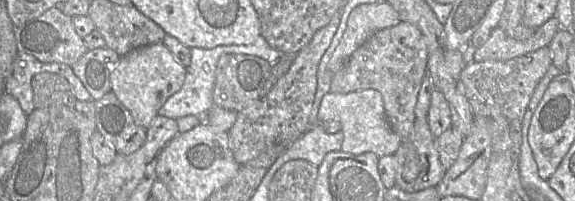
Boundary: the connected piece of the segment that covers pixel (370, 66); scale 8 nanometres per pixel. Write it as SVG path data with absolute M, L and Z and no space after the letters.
M406 21L379 30L356 49L343 67L335 73L331 92L350 93L375 89L381 93L384 110L391 128L399 135L406 148L403 178L414 181L421 171L421 160L414 147L415 106L419 90L426 75L428 50L425 37L420 29Z

